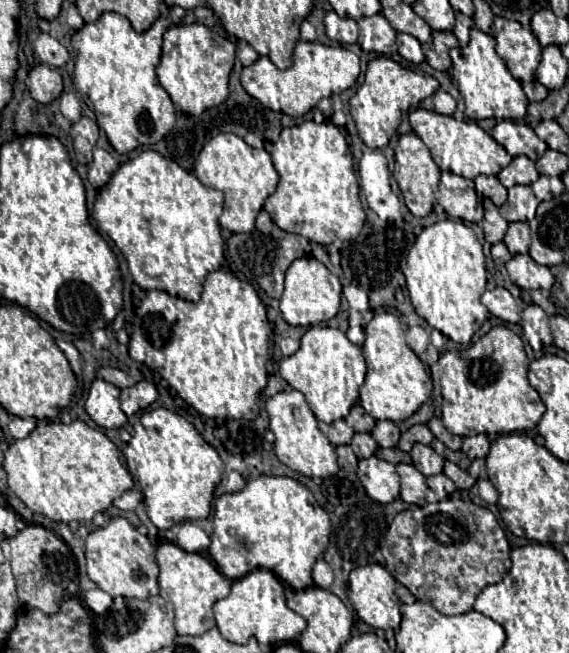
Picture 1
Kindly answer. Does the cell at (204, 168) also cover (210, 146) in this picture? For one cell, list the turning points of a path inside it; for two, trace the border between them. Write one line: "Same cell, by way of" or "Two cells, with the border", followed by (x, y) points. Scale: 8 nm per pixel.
Same cell, by way of (209, 157)

